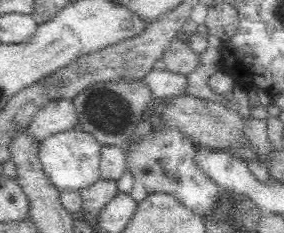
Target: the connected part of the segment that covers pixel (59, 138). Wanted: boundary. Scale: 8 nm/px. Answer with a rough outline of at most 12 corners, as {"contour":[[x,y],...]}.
{"contour":[[85,130],[38,141],[50,186],[81,193],[101,182],[101,142]]}

